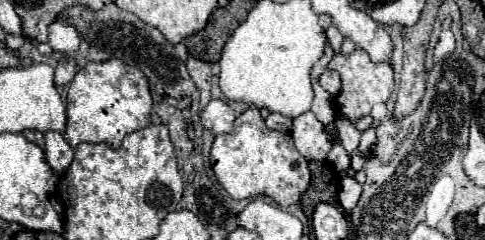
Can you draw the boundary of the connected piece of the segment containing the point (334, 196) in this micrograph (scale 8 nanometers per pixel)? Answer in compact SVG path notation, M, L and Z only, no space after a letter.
M310 162L310 172L312 172L310 188L300 200L300 206L308 218L314 206L320 202L338 206L338 184L340 184L340 174L328 162Z

